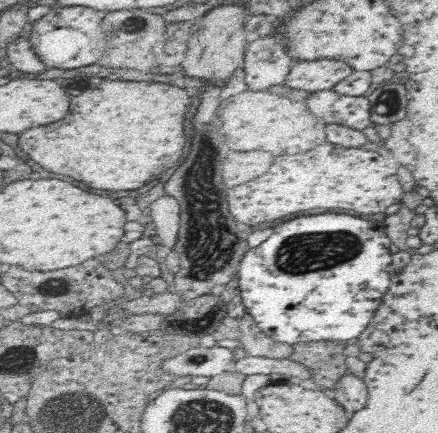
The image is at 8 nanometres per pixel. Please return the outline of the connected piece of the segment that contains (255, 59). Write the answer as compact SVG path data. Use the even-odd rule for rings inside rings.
M264 36L249 43L241 67L250 90L266 90L283 84L293 67L293 59L282 44L282 38Z

